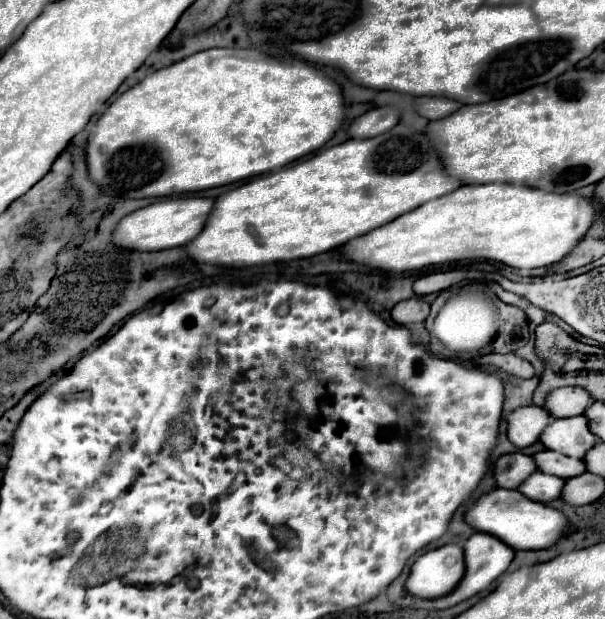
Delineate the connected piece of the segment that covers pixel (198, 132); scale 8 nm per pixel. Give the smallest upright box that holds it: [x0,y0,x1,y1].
[87,48,343,198]

